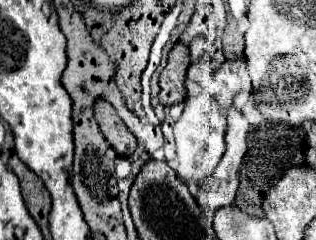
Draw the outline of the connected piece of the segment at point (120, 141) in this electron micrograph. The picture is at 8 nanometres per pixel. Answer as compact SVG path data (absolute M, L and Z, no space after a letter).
M97 98L93 104L95 120L103 132L103 136L109 140L109 144L115 148L119 156L129 156L131 148L137 146L135 136L125 128L125 122L113 112L113 106L105 102L103 98Z

